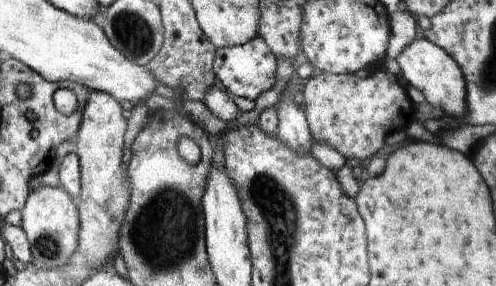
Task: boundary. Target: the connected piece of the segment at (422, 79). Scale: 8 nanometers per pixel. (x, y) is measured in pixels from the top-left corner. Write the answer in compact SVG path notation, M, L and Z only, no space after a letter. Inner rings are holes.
M426 38L415 39L402 55L398 56L397 62L400 65L402 81L422 91L426 101L433 107L456 121L466 115L466 83L463 73L454 59L441 47Z

